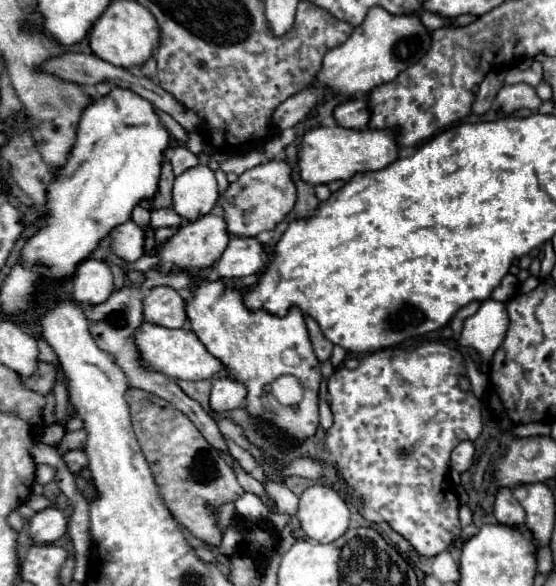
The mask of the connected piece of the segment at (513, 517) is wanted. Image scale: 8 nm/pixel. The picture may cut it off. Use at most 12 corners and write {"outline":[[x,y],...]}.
{"outline":[[508,487],[498,489],[494,515],[502,525],[524,525],[524,509]]}

